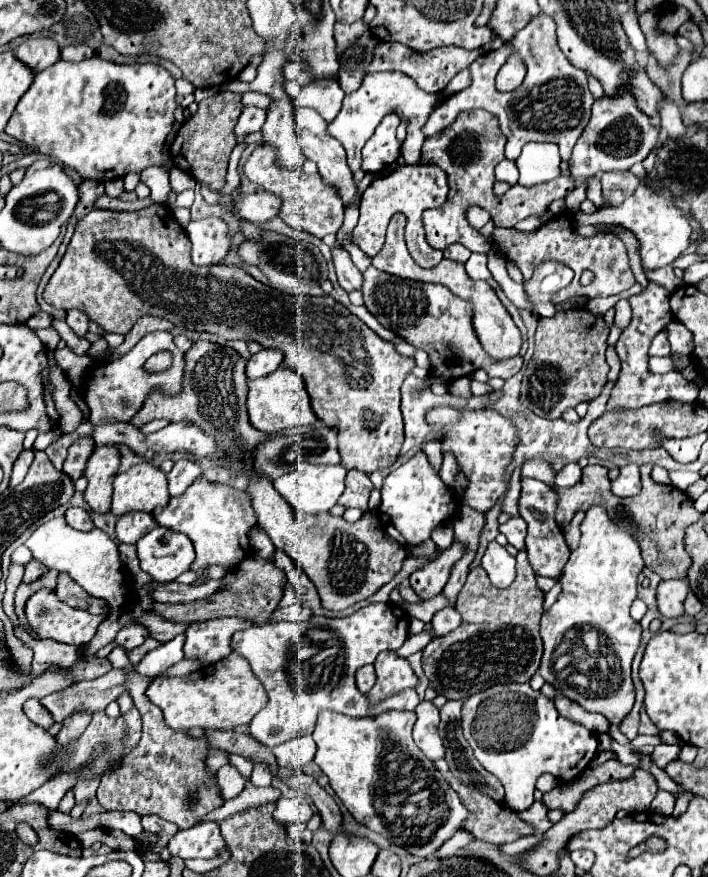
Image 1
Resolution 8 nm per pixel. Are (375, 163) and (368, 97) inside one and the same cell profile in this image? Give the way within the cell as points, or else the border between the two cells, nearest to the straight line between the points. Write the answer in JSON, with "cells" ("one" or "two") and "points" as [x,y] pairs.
{"cells":"two","points":[[361,169],[362,148],[376,131],[378,124],[389,113],[396,113],[400,120]]}

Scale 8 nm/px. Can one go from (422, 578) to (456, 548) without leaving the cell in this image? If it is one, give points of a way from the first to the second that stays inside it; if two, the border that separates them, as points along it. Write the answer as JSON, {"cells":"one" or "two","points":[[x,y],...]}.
{"cells":"one","points":[[440,562]]}

